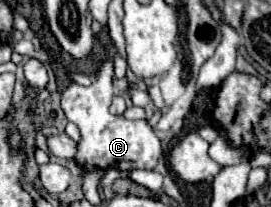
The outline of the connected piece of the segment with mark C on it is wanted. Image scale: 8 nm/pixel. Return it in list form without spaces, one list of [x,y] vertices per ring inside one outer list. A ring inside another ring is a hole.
[[[107,59],[101,69],[97,71],[95,83],[89,87],[81,87],[71,83],[61,93],[61,109],[67,121],[73,121],[79,131],[81,139],[77,141],[77,155],[73,157],[75,165],[85,173],[85,167],[101,167],[101,169],[119,169],[119,171],[133,171],[133,169],[155,169],[159,157],[163,155],[163,147],[155,129],[143,121],[127,121],[125,117],[111,115],[109,105],[113,99],[113,59]]]

